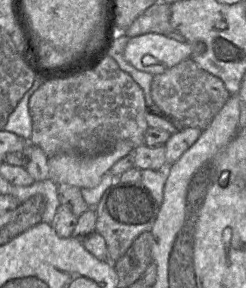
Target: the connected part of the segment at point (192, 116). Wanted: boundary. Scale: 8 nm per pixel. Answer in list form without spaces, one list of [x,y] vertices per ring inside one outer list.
[[[189,58],[167,69],[164,73],[154,75],[151,96],[154,103],[166,115],[178,120],[185,127],[204,130],[222,109],[230,93],[220,78],[203,70]]]

